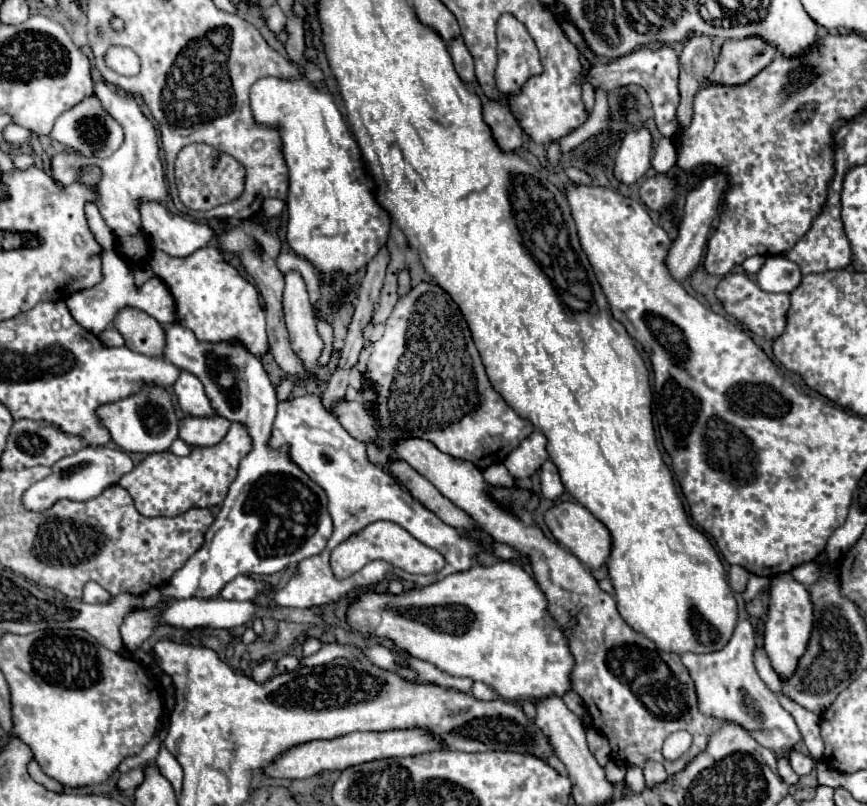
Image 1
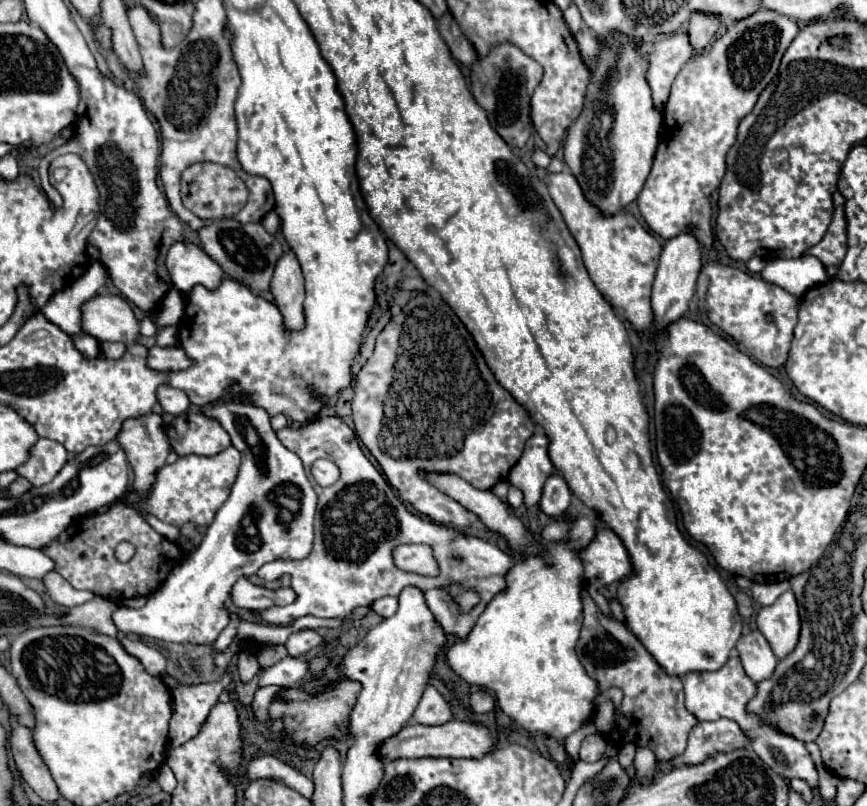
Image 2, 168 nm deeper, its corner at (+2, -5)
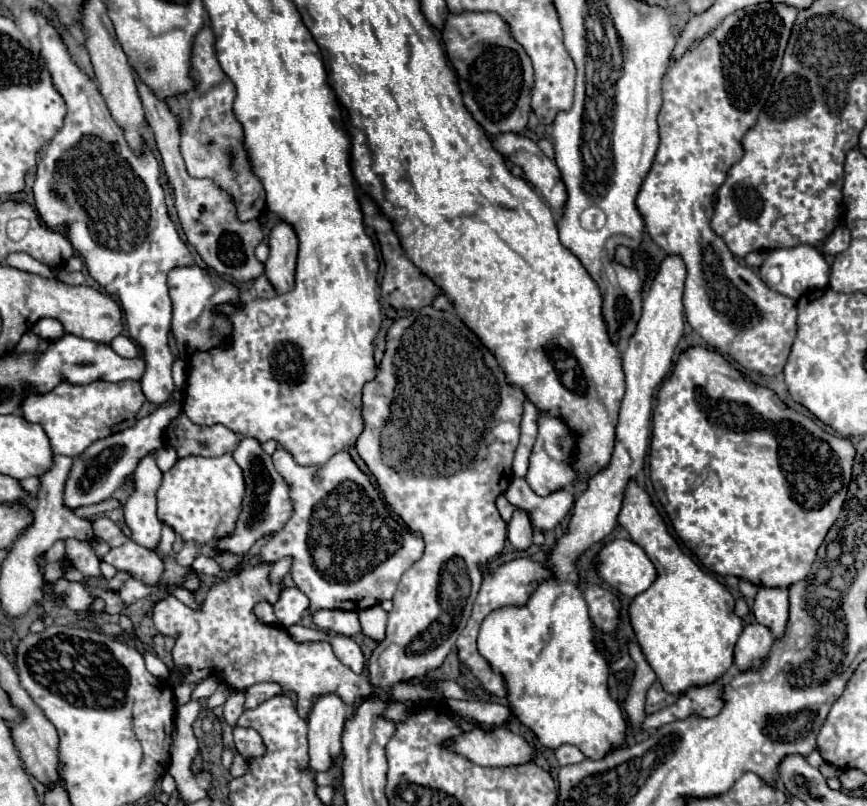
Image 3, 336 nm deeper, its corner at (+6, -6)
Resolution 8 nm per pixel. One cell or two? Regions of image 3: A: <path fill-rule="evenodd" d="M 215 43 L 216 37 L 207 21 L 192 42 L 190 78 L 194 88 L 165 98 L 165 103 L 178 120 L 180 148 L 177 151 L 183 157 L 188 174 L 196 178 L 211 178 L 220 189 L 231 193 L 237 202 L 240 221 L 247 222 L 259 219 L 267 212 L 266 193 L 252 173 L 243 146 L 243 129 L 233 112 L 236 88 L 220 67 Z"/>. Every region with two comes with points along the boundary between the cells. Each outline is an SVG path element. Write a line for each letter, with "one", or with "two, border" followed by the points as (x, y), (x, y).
A: one

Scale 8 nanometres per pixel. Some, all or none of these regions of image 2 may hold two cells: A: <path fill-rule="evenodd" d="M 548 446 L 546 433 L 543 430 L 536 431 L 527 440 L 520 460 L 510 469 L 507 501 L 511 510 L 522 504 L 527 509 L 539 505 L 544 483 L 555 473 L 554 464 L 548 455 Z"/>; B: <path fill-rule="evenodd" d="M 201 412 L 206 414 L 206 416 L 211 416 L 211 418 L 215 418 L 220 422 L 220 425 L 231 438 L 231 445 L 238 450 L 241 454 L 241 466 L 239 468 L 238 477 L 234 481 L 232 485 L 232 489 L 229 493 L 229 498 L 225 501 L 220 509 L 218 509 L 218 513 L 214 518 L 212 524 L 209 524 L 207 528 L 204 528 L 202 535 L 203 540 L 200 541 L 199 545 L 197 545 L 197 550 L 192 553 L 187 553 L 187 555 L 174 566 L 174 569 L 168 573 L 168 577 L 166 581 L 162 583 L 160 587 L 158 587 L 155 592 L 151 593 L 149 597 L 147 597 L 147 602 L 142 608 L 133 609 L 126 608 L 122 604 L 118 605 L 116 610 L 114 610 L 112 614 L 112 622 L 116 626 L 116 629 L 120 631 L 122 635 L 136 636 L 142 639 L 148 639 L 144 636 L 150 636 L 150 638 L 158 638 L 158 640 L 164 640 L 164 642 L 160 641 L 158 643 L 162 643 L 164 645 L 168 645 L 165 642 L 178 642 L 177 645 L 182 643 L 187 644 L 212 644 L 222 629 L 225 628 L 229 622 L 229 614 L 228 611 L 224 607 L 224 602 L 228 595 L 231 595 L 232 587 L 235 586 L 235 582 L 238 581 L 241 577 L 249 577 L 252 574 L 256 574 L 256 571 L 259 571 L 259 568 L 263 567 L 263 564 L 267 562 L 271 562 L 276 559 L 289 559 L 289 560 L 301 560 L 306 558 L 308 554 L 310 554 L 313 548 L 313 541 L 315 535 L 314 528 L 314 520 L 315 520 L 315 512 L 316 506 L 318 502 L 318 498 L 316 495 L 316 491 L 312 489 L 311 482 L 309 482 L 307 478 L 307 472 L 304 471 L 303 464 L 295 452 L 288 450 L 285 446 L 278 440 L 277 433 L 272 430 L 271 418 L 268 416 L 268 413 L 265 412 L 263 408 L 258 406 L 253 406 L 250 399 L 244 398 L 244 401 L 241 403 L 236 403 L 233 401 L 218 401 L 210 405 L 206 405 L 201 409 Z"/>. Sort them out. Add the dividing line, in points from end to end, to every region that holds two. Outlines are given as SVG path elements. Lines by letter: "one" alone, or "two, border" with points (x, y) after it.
A: two, border (509, 483), (513, 483), (522, 493), (523, 503)
B: one

